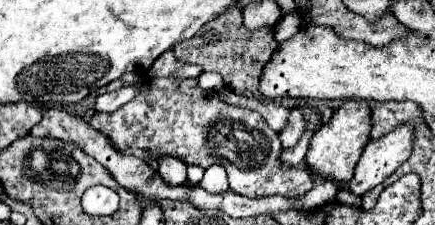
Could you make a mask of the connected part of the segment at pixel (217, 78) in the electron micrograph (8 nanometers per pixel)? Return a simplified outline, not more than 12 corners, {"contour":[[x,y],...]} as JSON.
{"contour":[[201,73],[199,87],[219,91],[223,77],[219,73]]}

